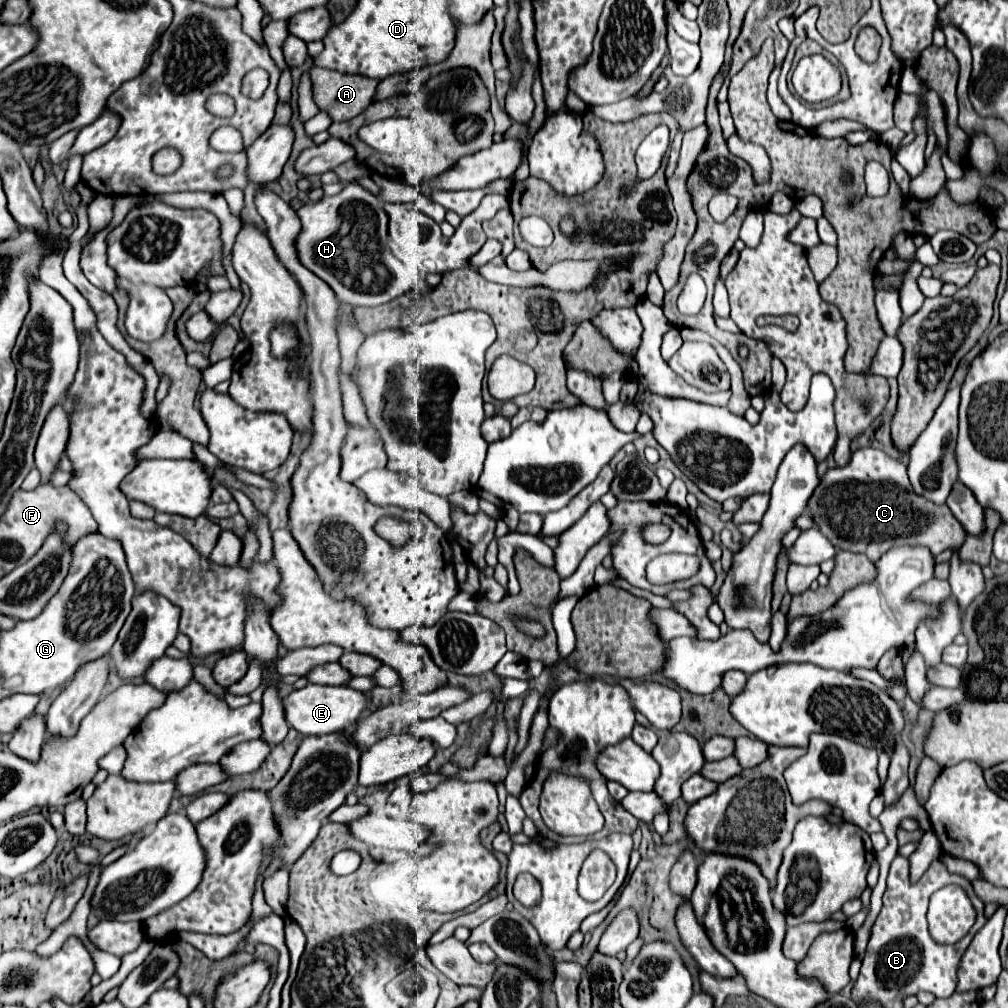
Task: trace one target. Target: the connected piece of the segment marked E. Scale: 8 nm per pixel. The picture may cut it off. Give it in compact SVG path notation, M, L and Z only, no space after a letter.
M309 684L301 690L291 692L283 700L283 704L285 704L285 718L289 726L293 726L297 732L305 736L343 732L351 728L371 706L367 700L367 692L349 686L317 686L317 684Z

